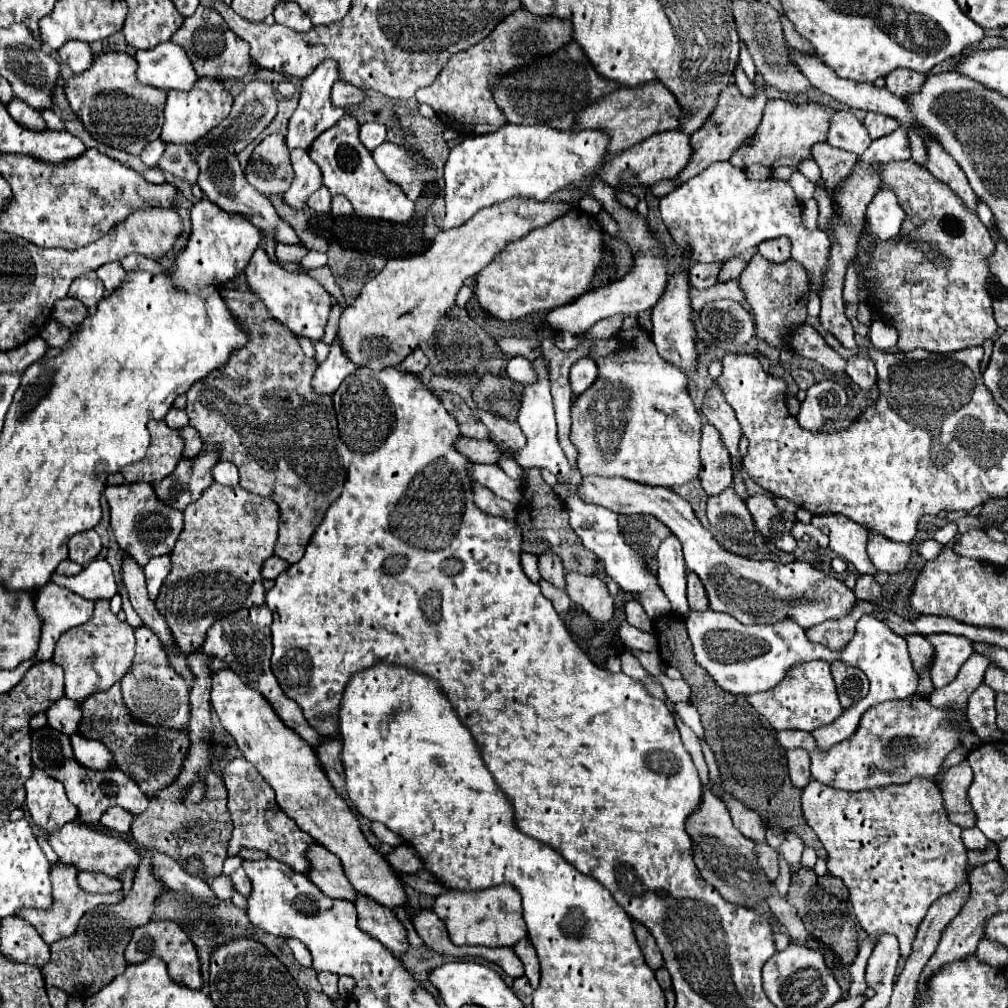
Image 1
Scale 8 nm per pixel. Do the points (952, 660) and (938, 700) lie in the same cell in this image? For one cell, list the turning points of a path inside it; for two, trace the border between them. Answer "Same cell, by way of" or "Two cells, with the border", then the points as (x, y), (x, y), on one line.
Two cells, with the border (935, 689), (943, 688), (948, 686), (950, 682), (953, 682), (964, 662), (975, 651)

